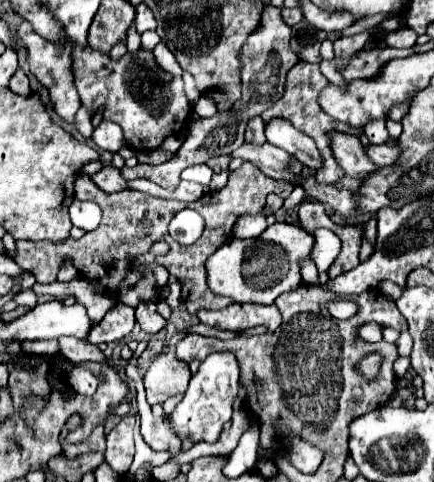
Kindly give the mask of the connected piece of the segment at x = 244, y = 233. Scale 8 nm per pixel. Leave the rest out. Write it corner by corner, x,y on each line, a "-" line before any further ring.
240,217
234,225
236,237
256,237
268,227
264,217

